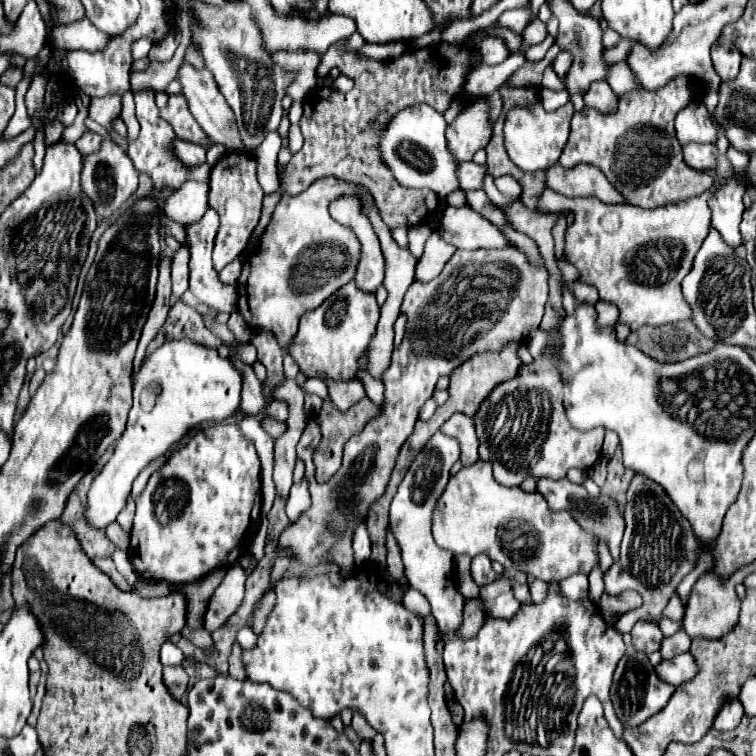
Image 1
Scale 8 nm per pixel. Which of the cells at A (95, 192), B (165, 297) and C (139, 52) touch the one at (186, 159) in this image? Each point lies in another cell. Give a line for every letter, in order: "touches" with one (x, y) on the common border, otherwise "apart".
A: apart
B: apart
C: apart

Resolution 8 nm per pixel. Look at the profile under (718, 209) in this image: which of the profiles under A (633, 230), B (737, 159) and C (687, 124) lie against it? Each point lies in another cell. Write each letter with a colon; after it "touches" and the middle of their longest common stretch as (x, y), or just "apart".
A: touches (712, 197)
B: touches (728, 158)
C: touches (716, 135)

